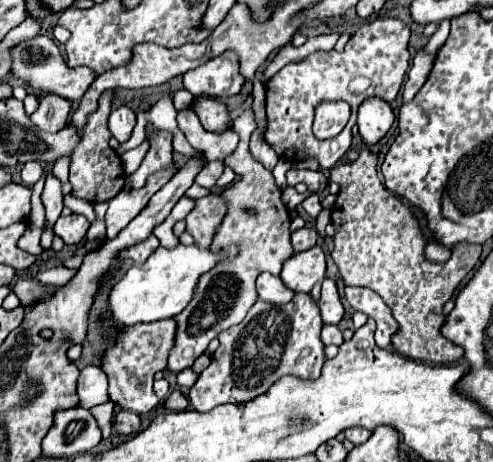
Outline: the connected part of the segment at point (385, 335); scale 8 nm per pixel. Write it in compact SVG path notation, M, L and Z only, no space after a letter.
M346 287L346 299L356 309L366 313L370 319L376 321L376 343L380 347L392 345L392 335L398 333L398 323L392 317L390 307L382 301L382 297L366 287Z

